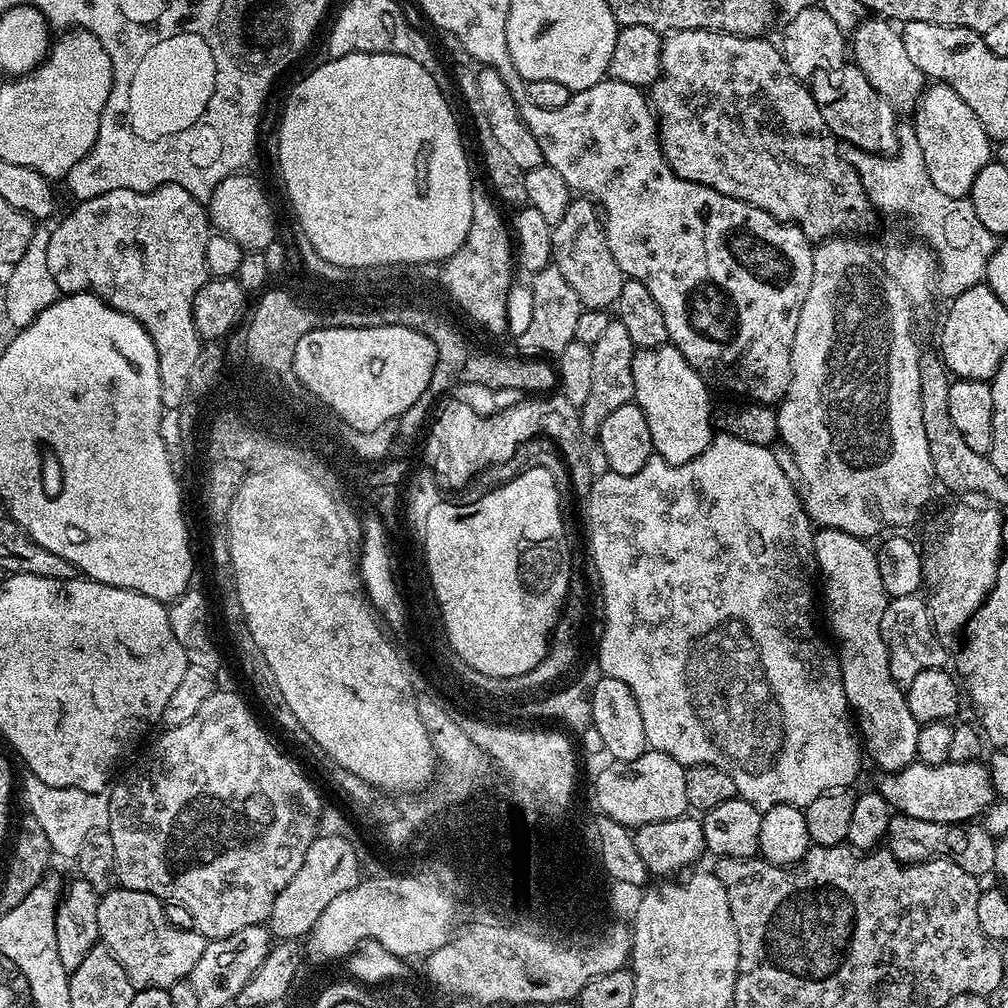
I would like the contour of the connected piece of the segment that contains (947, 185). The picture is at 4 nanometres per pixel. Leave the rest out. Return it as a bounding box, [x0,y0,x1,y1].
[915,82,994,198]

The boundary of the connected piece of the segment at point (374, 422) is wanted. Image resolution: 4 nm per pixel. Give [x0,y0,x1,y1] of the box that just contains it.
[290,325,436,431]

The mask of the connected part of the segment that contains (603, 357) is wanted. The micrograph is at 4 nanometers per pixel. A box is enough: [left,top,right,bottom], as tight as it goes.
[579,319,634,438]

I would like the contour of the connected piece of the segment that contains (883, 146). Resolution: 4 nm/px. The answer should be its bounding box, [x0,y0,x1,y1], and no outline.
[810,66,898,153]

